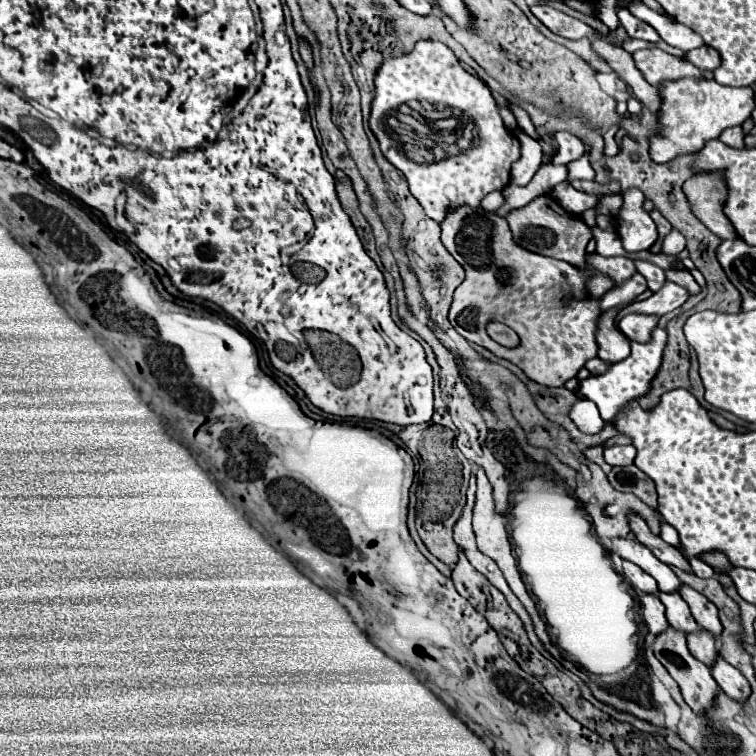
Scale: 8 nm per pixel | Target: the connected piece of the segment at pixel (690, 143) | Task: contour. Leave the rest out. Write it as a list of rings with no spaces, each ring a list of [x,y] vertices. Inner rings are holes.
[[[679,78],[661,82],[659,96],[659,128],[649,136],[649,156],[657,164],[671,162],[681,154],[699,152],[707,140],[719,138],[725,128],[741,126],[755,108],[753,88],[727,88],[707,78]]]

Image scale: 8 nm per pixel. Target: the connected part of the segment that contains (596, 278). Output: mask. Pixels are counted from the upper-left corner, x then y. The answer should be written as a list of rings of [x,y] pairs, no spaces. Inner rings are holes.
[[[595,272],[595,274],[591,274],[591,278],[587,280],[587,292],[591,294],[591,298],[599,298],[599,296],[605,294],[607,290],[611,290],[613,284],[615,284],[615,282],[613,282],[607,274]]]

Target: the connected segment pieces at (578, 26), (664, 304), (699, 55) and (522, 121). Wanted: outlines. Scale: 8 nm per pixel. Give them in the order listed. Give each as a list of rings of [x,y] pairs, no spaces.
[[[543,4],[543,6],[531,6],[531,12],[535,14],[537,20],[541,20],[551,32],[563,36],[563,38],[571,38],[571,40],[577,40],[577,38],[591,38],[591,36],[598,37],[593,28],[585,26],[581,20],[577,18],[571,18],[567,14],[563,14],[561,10],[549,6],[549,4]]]
[[[666,281],[659,292],[652,294],[646,300],[630,304],[625,307],[626,309],[619,312],[615,320],[615,326],[625,314],[631,312],[663,316],[663,314],[679,308],[687,298],[689,298],[689,292],[683,286],[679,286],[675,282]]]
[[[701,46],[693,52],[689,52],[687,60],[691,64],[695,64],[697,68],[701,68],[701,70],[715,70],[717,66],[721,66],[721,58],[719,58],[717,50],[713,50],[709,46]]]
[[[509,102],[509,108],[511,108],[513,116],[517,118],[517,124],[519,124],[519,128],[521,128],[521,130],[525,130],[525,132],[529,132],[529,136],[531,136],[531,138],[535,138],[535,140],[541,140],[541,136],[539,136],[539,132],[535,130],[535,126],[533,126],[533,122],[531,122],[529,114],[527,114],[527,112],[525,112],[521,106],[517,106],[515,102]]]

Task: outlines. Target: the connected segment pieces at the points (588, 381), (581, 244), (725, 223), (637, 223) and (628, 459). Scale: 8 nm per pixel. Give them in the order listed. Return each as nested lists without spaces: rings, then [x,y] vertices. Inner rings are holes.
[[[655,328],[651,334],[651,342],[631,342],[631,356],[623,362],[613,364],[605,374],[595,378],[585,378],[579,382],[579,394],[587,400],[593,400],[601,412],[601,418],[609,424],[615,422],[617,414],[631,402],[647,396],[651,390],[651,380],[657,376],[663,362],[663,348],[667,344],[667,332],[663,328]]]
[[[547,194],[537,196],[531,204],[511,210],[505,220],[513,232],[513,240],[521,248],[541,254],[541,256],[563,260],[575,268],[581,268],[581,270],[587,268],[587,244],[593,238],[591,228],[581,218],[565,212],[555,198],[551,198]]]
[[[715,172],[693,174],[685,184],[683,192],[687,194],[687,202],[693,214],[721,240],[735,238],[735,228],[729,224],[729,218],[723,214],[725,202],[725,184],[723,176]]]
[[[629,188],[627,192],[623,192],[623,206],[615,216],[615,224],[621,232],[619,238],[629,254],[651,248],[659,236],[655,222],[643,208],[643,202],[643,192],[639,188]]]
[[[632,444],[611,446],[604,448],[603,456],[605,462],[611,466],[629,466],[635,460],[635,448]]]

